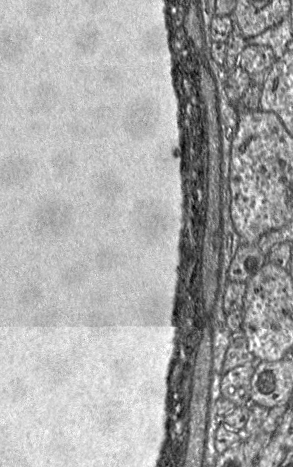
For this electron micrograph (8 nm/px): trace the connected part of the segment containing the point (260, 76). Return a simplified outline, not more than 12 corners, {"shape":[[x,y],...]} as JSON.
{"shape":[[247,45],[238,67],[262,85],[277,58],[265,45]]}

